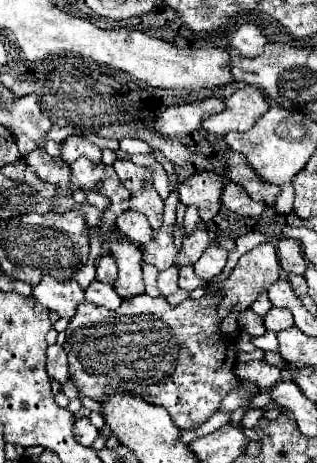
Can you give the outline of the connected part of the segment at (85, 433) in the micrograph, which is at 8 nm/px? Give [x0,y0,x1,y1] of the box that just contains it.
[74,417,98,447]

